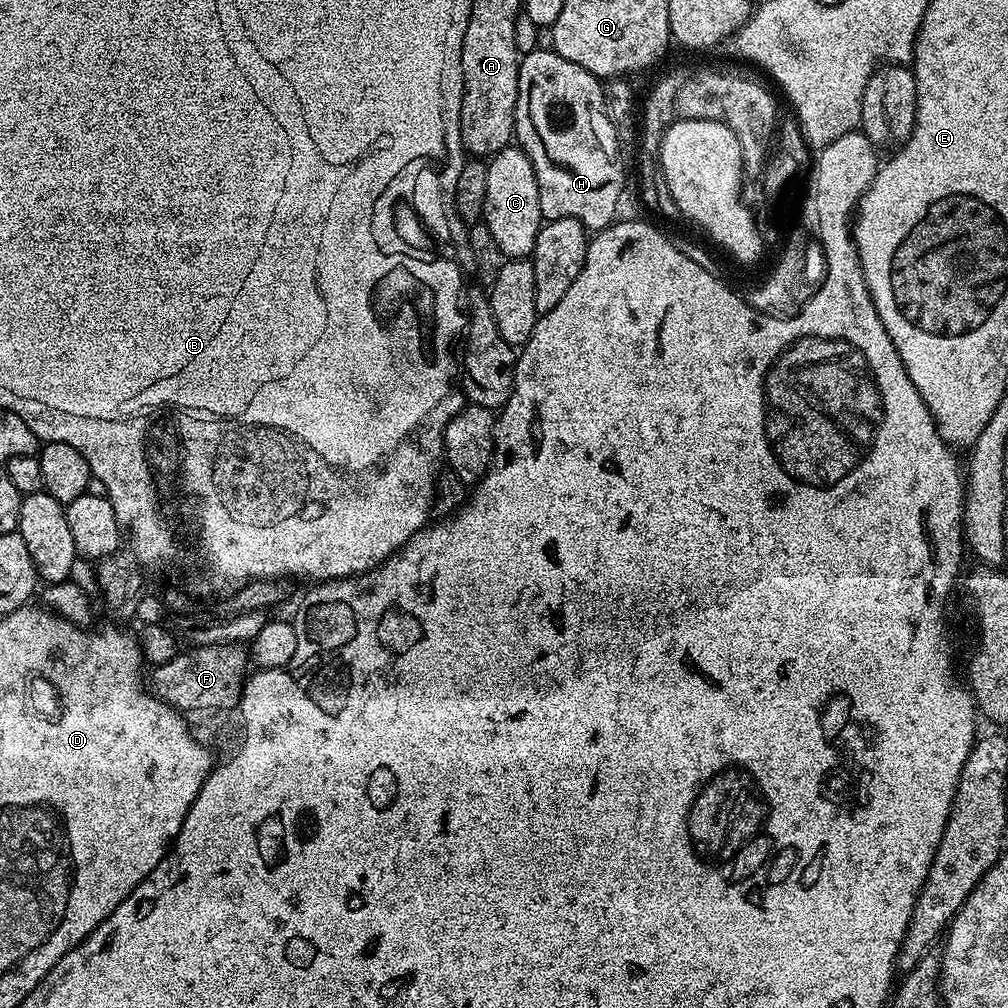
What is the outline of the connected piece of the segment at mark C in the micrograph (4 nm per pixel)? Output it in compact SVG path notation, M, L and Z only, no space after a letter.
M509 146L496 153L487 161L488 173L482 186L484 192L484 216L482 223L490 230L498 250L505 258L523 260L531 257L534 242L542 227L540 199L538 198L538 178L534 166L524 149Z

